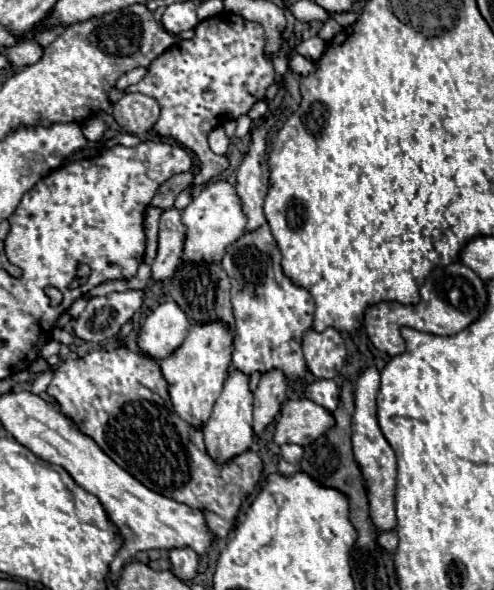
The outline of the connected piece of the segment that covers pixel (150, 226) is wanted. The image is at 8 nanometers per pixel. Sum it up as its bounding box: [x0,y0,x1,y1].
[144,206,162,264]

